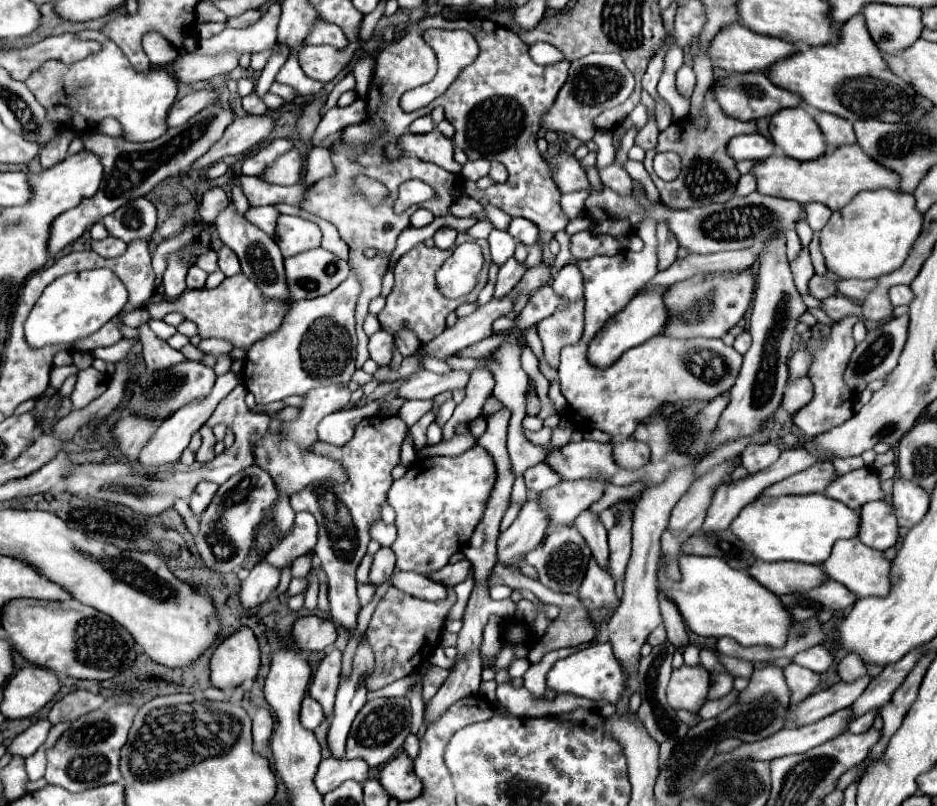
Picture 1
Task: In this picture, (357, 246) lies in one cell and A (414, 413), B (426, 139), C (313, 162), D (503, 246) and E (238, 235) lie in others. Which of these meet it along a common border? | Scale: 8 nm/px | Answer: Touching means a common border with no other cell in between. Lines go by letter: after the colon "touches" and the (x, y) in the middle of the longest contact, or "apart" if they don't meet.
A: apart
B: touches (433, 163)
C: touches (325, 177)
D: apart
E: apart

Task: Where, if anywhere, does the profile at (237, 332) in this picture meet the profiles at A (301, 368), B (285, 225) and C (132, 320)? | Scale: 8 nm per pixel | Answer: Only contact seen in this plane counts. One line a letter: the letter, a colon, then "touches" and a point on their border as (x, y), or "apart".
A: touches (275, 330)
B: apart
C: touches (149, 313)

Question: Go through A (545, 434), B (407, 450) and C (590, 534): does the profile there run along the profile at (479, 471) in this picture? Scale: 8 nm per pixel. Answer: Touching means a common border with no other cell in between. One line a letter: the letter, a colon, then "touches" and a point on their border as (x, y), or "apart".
A: apart
B: touches (413, 462)
C: apart

